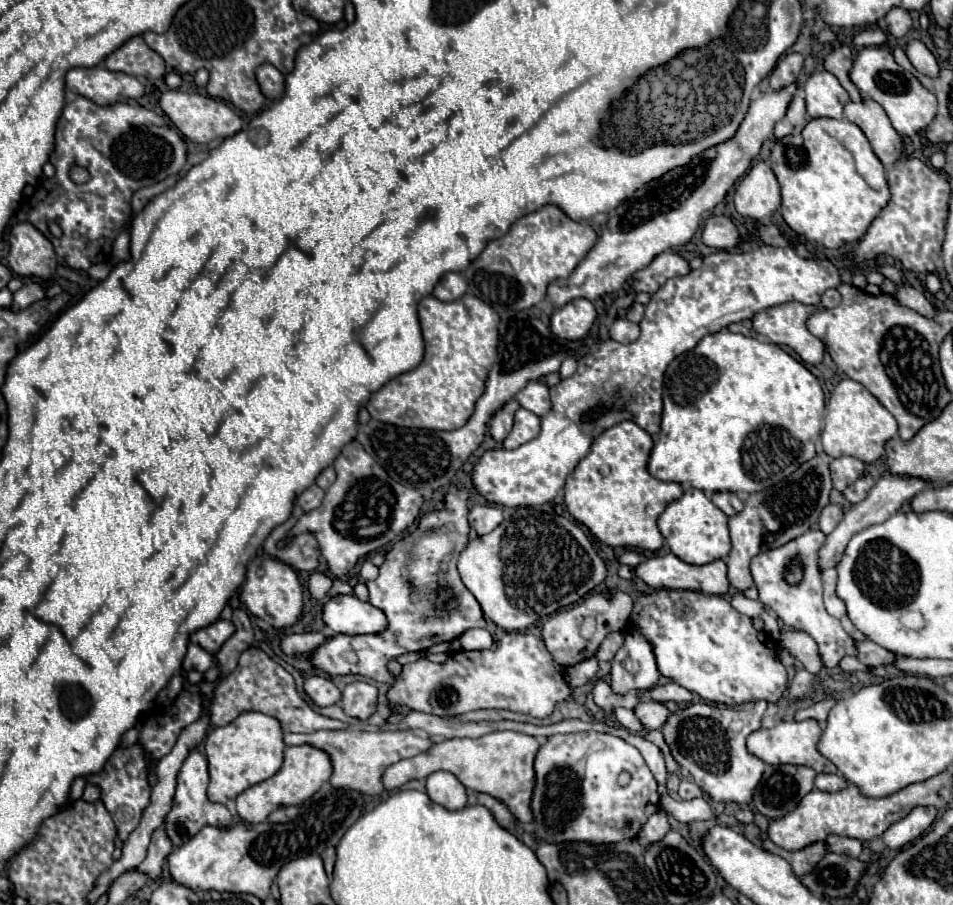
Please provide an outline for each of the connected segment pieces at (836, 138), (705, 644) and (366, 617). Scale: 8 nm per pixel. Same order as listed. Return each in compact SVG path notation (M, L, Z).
M814 118L804 126L804 130L796 138L780 138L772 146L770 168L774 170L782 186L782 216L786 224L794 232L804 236L808 242L824 248L840 248L860 240L866 234L872 220L884 210L884 206L890 200L882 162L876 158L864 132L846 118Z
M658 590L650 596L638 596L630 624L636 626L654 646L658 670L706 702L736 706L750 700L778 702L788 688L788 674L778 660L776 644L766 632L758 632L752 620L732 608L722 596L708 596L690 590Z
M336 596L322 608L326 626L336 634L380 634L388 628L386 614L354 596Z

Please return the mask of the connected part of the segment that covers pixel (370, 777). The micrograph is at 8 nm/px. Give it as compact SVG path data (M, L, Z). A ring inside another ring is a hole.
M320 730L314 734L284 734L286 746L294 744L312 744L326 750L330 754L334 772L330 778L330 784L336 788L352 788L362 794L382 794L382 774L388 766L418 756L434 746L430 738L422 738L414 734L412 730Z

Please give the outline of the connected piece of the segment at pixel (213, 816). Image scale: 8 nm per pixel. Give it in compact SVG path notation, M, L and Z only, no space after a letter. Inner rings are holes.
M192 748L178 772L174 802L172 802L170 812L164 818L164 830L166 830L168 838L172 840L174 848L178 848L184 842L188 842L190 838L194 838L204 826L228 826L232 822L232 814L228 812L228 808L224 804L214 804L206 798L208 780L210 780L208 778L208 760L198 748Z

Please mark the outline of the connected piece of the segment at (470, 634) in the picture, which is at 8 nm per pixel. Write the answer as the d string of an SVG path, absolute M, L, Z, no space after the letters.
M484 628L466 630L458 640L460 640L464 650L488 650L494 644L492 634L488 630L484 630Z

